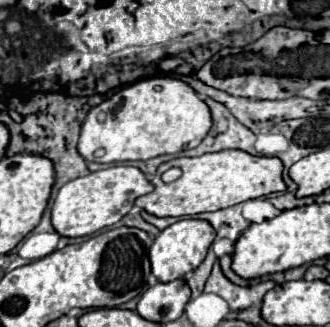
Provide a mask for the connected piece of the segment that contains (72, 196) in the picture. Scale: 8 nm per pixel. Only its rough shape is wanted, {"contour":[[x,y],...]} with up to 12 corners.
{"contour":[[134,166],[70,180],[52,204],[60,236],[116,224],[152,184]]}

